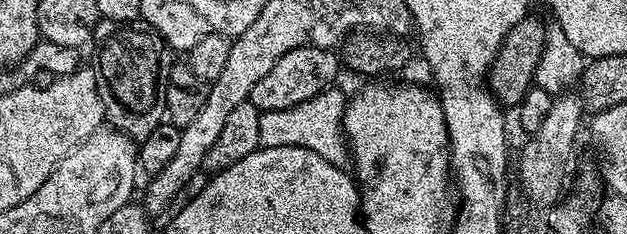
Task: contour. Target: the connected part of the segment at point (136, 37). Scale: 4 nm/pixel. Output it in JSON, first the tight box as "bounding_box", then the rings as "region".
{"bounding_box":[91,19,170,143],"region":[[[103,19],[96,22],[91,44],[96,45],[94,68],[100,83],[105,122],[137,143],[144,141],[166,117],[164,86],[170,72],[168,44],[160,33],[143,23]]]}

